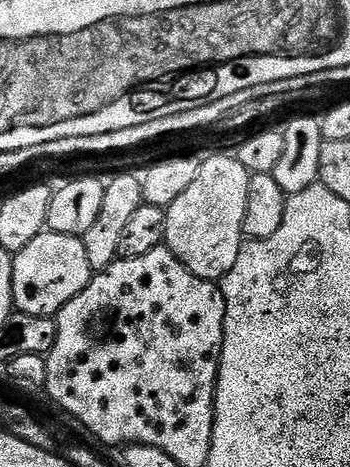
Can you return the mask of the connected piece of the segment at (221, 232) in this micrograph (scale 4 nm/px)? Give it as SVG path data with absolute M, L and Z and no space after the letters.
M218 153L215 157L205 158L202 161L200 171L196 171L196 179L192 179L190 186L184 190L174 202L166 206L166 244L165 248L171 249L196 275L205 281L215 283L221 282L228 271L232 271L236 264L236 255L240 255L244 238L242 228L244 227L244 207L248 207L248 183L251 173L246 170L244 163L240 163L237 156L226 153Z

